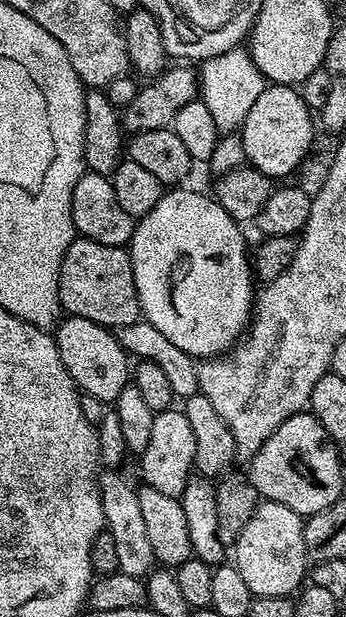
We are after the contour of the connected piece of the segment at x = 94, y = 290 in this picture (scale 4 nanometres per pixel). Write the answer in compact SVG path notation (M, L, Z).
M74 237L73 243L67 248L59 272L59 300L61 309L66 315L95 320L95 324L100 326L110 328L130 326L142 321L143 318L139 296L135 288L135 272L131 268L128 249L124 246L99 244L90 238Z

